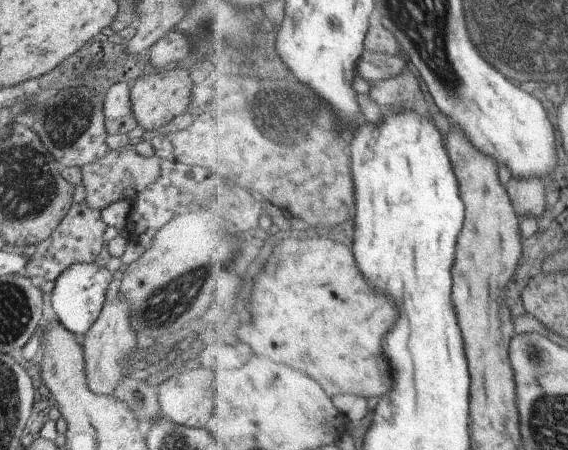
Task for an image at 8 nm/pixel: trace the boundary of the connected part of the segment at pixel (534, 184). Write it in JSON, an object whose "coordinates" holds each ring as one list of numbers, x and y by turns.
{"coordinates":[[514,177,507,184,509,196,520,220,533,217,536,222,547,208,547,192,541,180,520,181]]}

